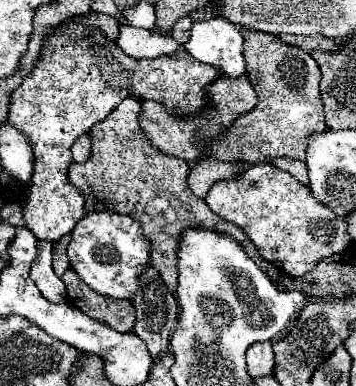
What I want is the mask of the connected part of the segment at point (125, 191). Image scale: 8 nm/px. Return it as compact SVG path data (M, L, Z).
M127 97L109 113L105 121L92 127L90 131L92 149L89 159L85 163L73 163L69 167L69 181L83 191L87 213L117 211L139 219L141 229L151 241L153 267L159 271L159 275L163 277L171 293L175 293L177 277L179 277L177 247L183 231L191 227L215 229L235 239L243 247L243 251L257 263L257 267L271 279L271 283L279 291L283 291L283 285L279 285L279 271L275 269L275 265L271 265L257 253L251 239L237 225L215 215L203 199L195 197L187 189L189 163L159 151L143 133L139 125L139 115L141 115L141 99Z

